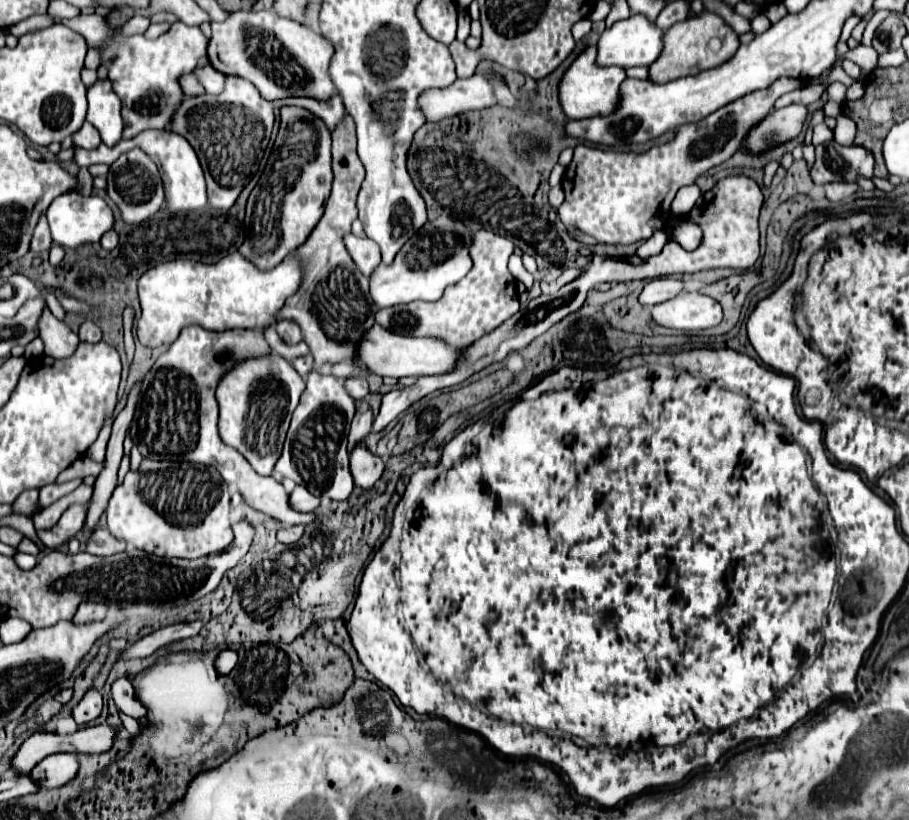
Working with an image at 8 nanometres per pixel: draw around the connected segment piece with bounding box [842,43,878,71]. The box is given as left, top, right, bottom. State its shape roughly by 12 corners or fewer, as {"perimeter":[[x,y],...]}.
{"perimeter":[[864,43],[850,49],[842,59],[858,63],[866,71],[874,71],[878,53]]}

